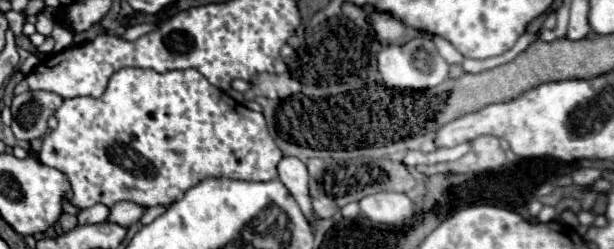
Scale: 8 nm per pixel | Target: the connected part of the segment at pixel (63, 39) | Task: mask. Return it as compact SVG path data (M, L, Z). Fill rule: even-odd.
M58 21L54 22L53 38L56 44L54 45L54 52L58 53L66 48L70 47L73 42L74 32L69 28L66 28L63 24L59 24Z

